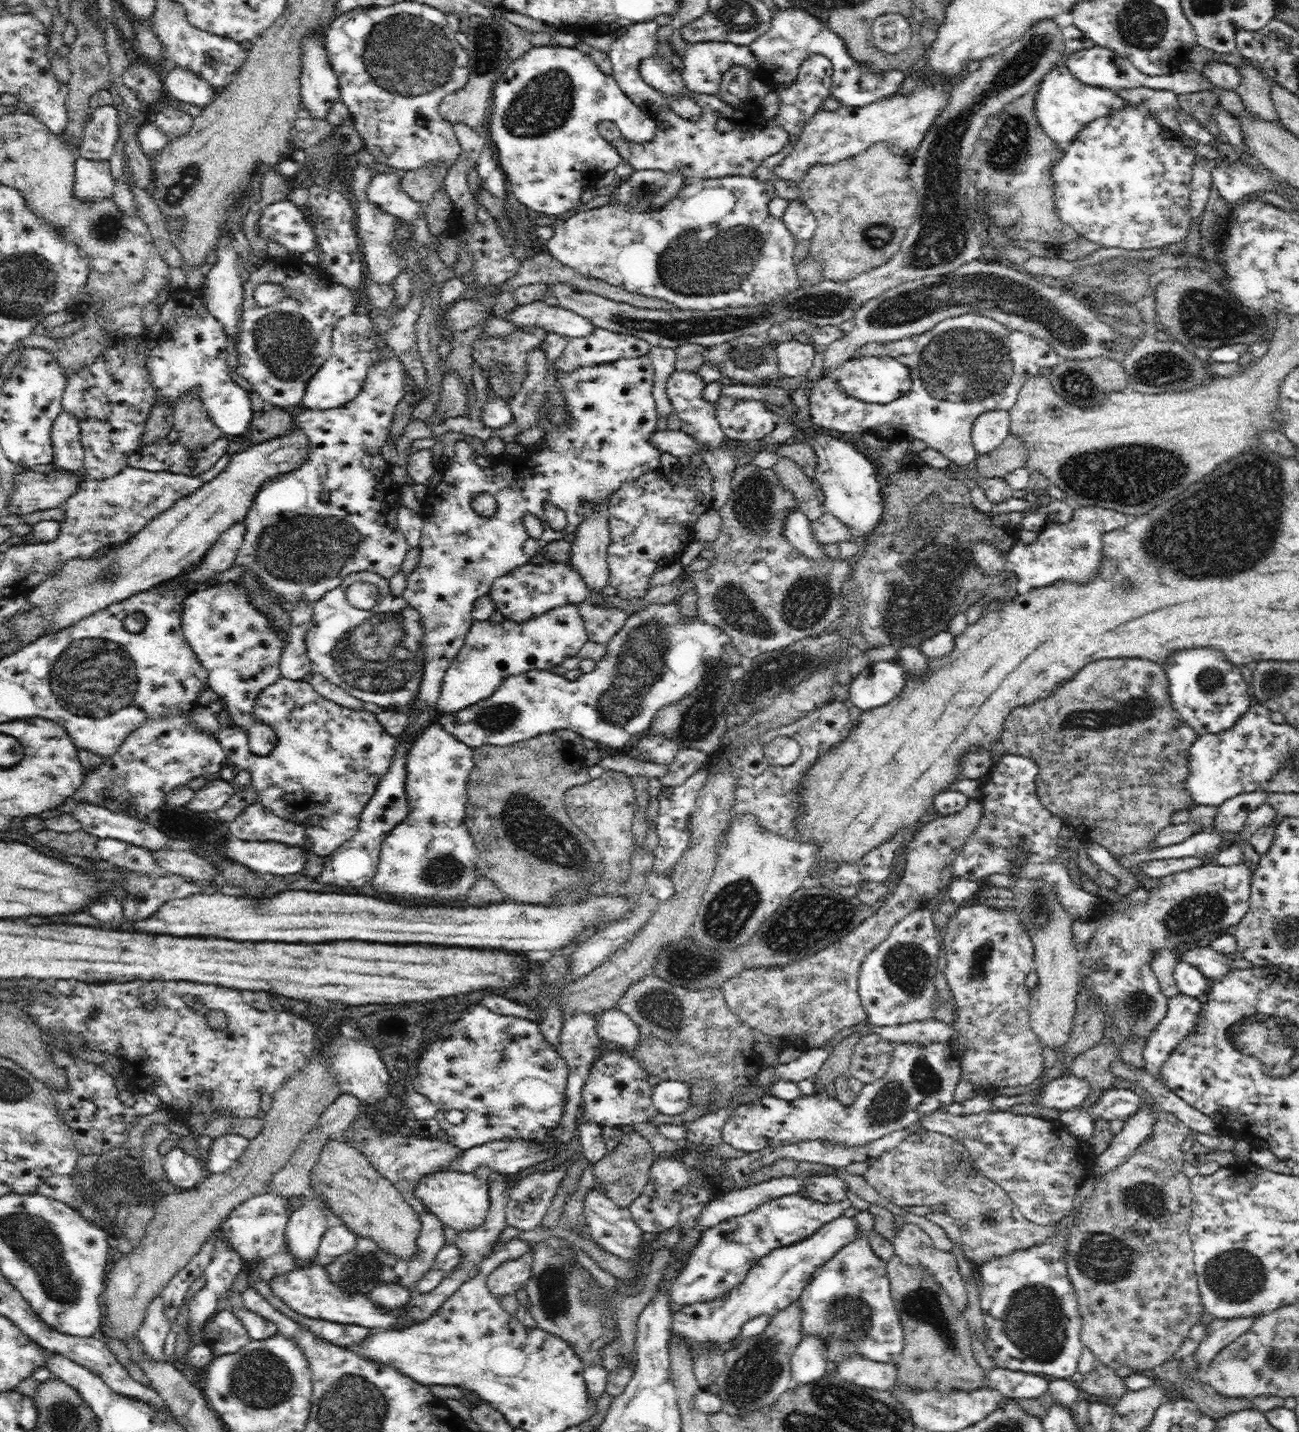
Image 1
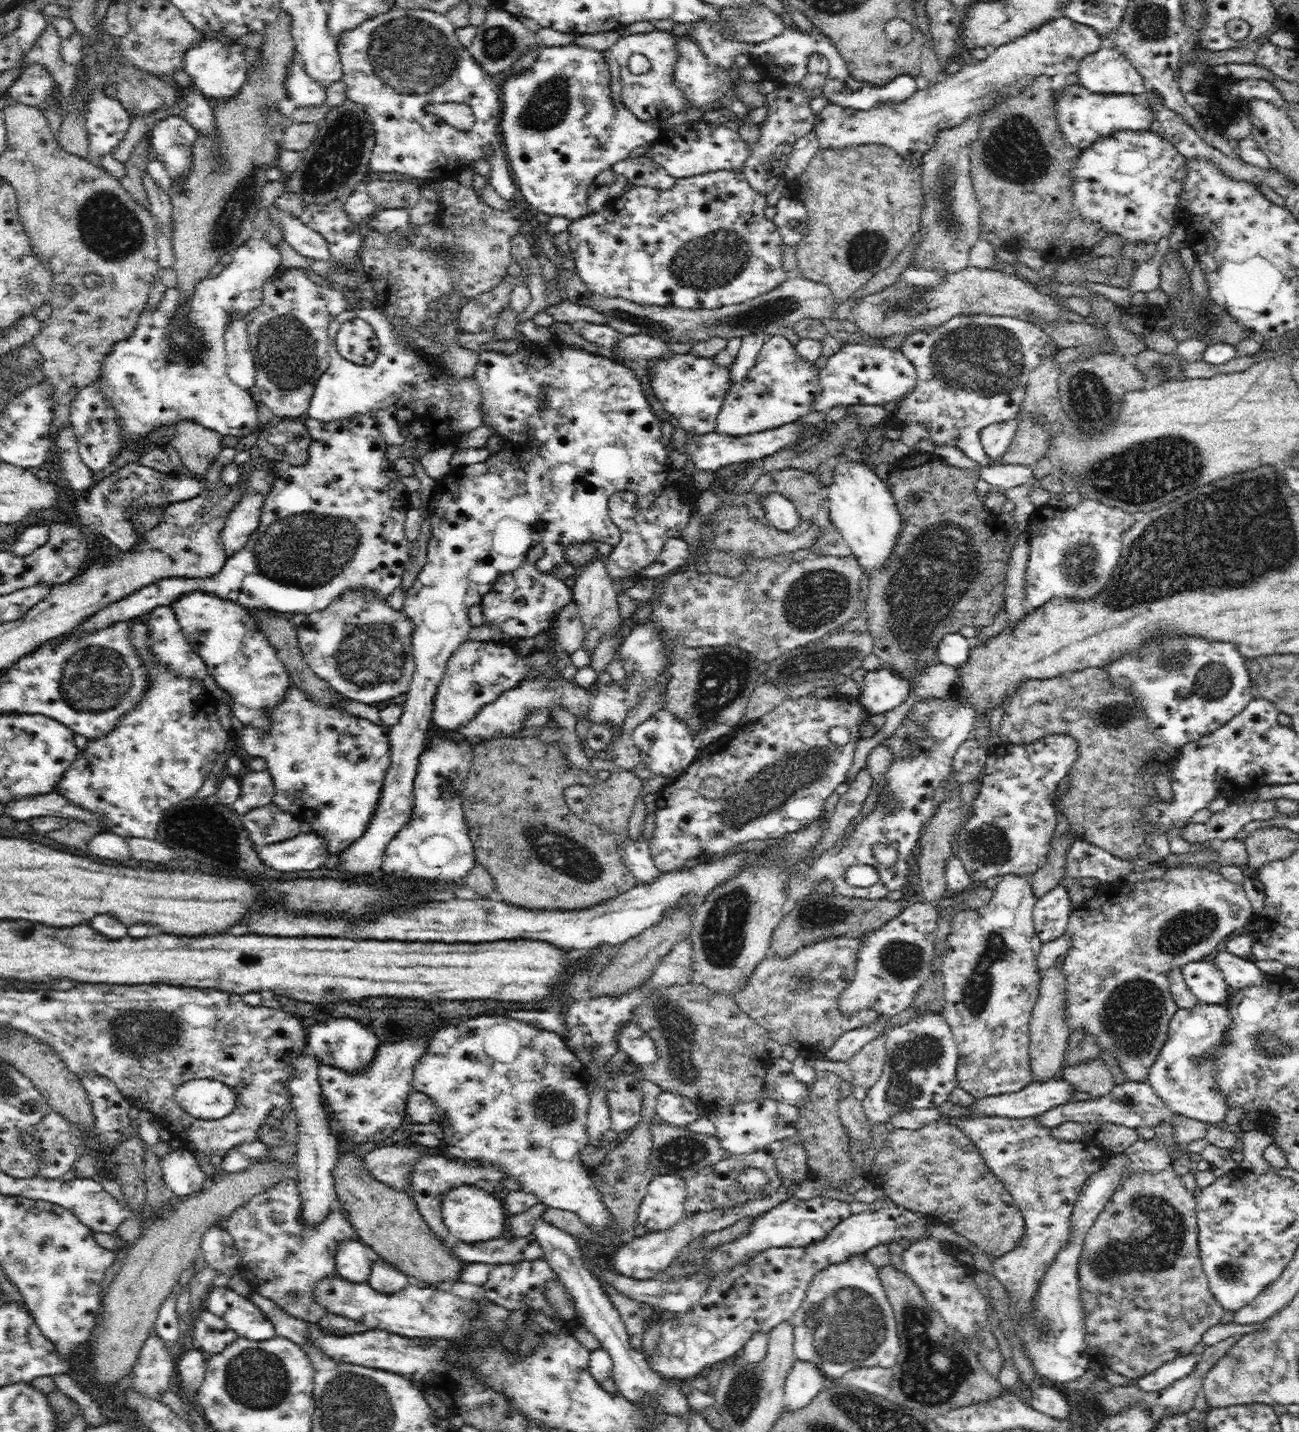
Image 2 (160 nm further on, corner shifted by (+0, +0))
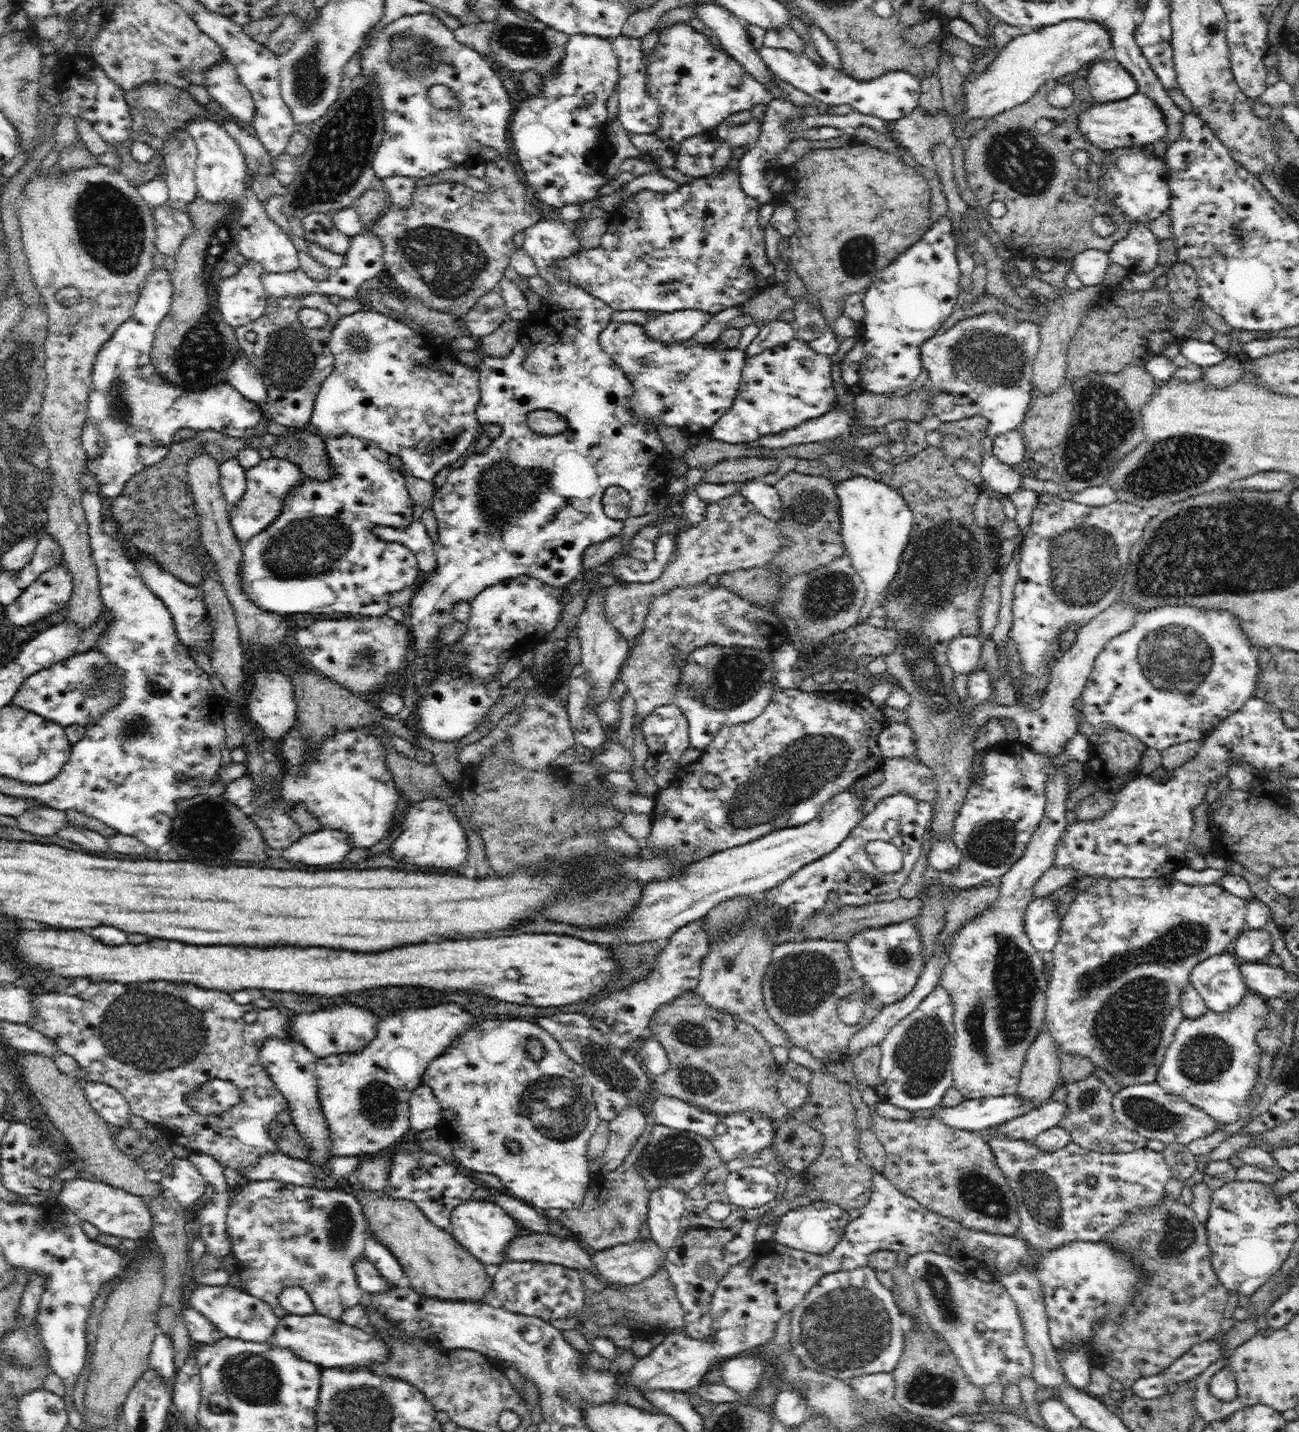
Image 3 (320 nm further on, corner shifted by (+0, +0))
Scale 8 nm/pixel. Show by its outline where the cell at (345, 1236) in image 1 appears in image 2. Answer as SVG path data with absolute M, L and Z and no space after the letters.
M344 1240L334 1252L334 1266L341 1278L350 1282L369 1282L371 1250L360 1240Z

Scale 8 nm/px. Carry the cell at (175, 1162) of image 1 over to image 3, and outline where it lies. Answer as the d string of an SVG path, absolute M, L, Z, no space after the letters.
M175 1157L170 1161L162 1170L160 1183L163 1191L185 1209L194 1205L206 1192L206 1182L189 1158Z

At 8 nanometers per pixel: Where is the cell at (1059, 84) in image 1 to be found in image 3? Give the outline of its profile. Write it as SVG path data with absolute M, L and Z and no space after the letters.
M1142 93L1107 104L1093 102L1090 109L1085 109L1080 114L1079 128L1084 138L1105 151L1128 147L1150 148L1152 144L1164 140L1168 135L1168 126L1161 109Z

